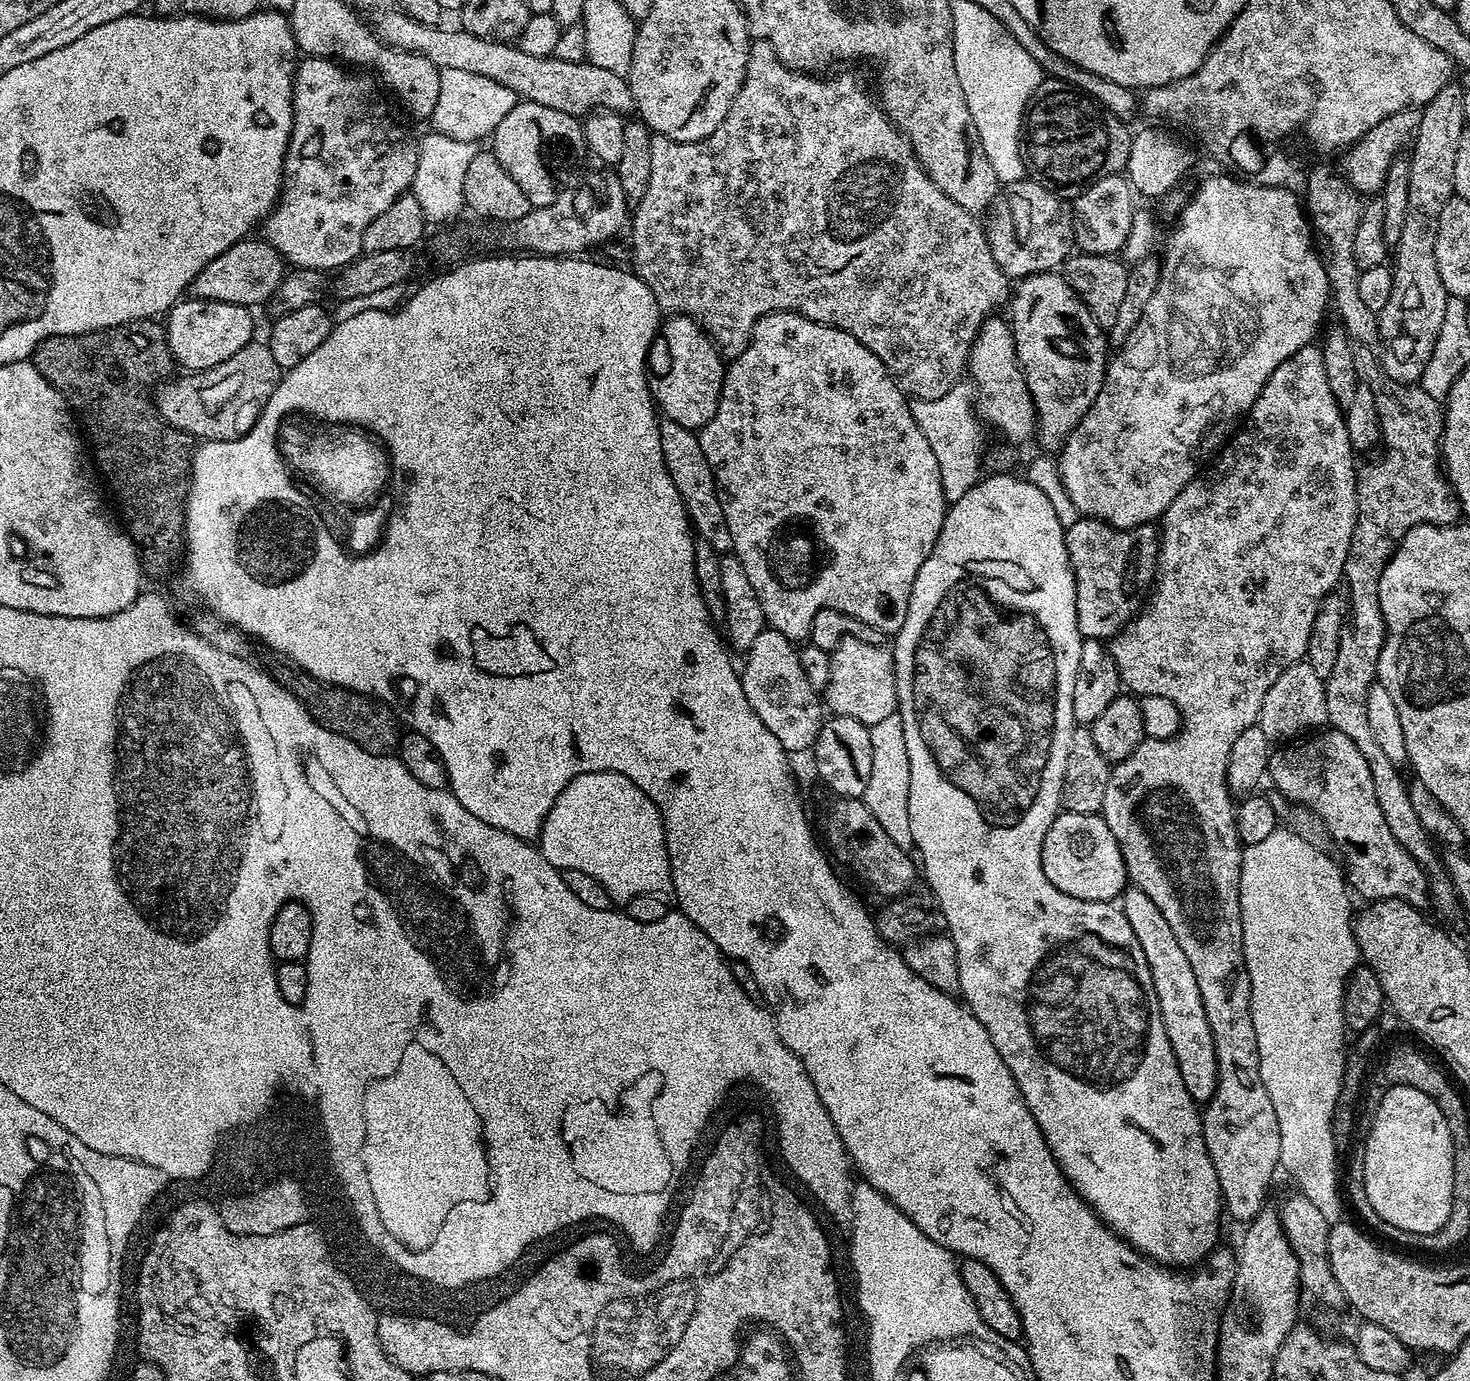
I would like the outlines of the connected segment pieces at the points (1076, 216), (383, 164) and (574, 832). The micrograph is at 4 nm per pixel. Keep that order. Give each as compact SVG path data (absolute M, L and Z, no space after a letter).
M1123 175L1104 176L1071 201L1075 247L1095 256L1116 256L1130 238L1134 189Z
M309 56L301 59L296 65L296 77L292 87L292 133L288 143L288 153L284 159L284 186L280 189L280 199L277 200L275 208L262 224L263 239L267 240L270 246L274 246L281 258L292 268L339 270L345 264L351 264L357 256L364 252L362 234L366 234L366 226L370 226L370 222L374 222L374 218L378 218L378 214L382 214L382 210L387 210L397 198L405 195L414 182L414 170L418 170L417 141L414 136L412 140L411 134L392 117L392 112L388 109L387 102L384 101L385 93L378 87L377 81L371 75L369 75L370 77L364 75L368 74L357 74L355 71L341 66L337 61L323 60L320 56Z
M592 771L573 776L571 782L559 792L543 820L538 847L540 854L560 871L578 872L596 880L605 887L610 899L620 903L617 905L624 906L624 903L644 895L673 895L673 874L660 808L624 774Z

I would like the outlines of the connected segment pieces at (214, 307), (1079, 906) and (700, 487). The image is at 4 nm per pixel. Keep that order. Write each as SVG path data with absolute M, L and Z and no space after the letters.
M195 298L177 300L166 313L168 348L172 351L173 361L184 367L181 369L194 373L218 366L226 362L226 358L234 358L242 346L253 343L252 314L249 309L230 302Z
M985 475L976 481L973 488L966 490L966 494L962 494L962 498L958 498L958 502L951 504L945 511L944 525L938 534L938 542L934 542L934 550L930 550L930 558L926 558L926 562L922 562L922 566L918 570L918 578L914 578L914 590L910 594L906 622L902 622L899 632L895 633L896 645L891 645L890 648L892 660L896 664L898 713L901 716L902 728L905 730L906 758L909 759L910 764L910 798L908 799L910 834L915 851L920 851L918 860L922 865L923 879L924 876L928 879L927 887L938 905L938 911L944 916L947 935L952 937L954 950L958 954L959 995L962 997L963 1003L974 1014L974 1018L978 1018L978 1022L982 1022L982 1026L986 1026L986 1034L990 1034L990 1042L994 1042L994 1050L998 1050L998 1054L1002 1054L1002 1062L1006 1062L1006 1066L1010 1066L1010 1074L1014 1074L1014 1082L1018 1086L1030 1114L1034 1114L1034 1122L1038 1122L1044 1140L1050 1146L1062 1174L1070 1181L1076 1193L1092 1207L1093 1212L1127 1244L1131 1244L1137 1252L1141 1252L1149 1260L1156 1261L1157 1264L1180 1270L1185 1266L1199 1265L1217 1247L1216 1239L1220 1236L1220 1212L1222 1216L1222 1197L1218 1186L1218 1174L1214 1170L1214 1162L1210 1162L1210 1154L1206 1150L1201 1109L1196 1101L1190 1098L1190 1093L1186 1091L1186 1085L1182 1083L1182 1074L1178 1074L1178 1062L1174 1062L1174 1050L1170 1050L1170 1038L1166 1038L1166 1026L1162 1026L1162 1010L1158 1010L1158 994L1154 994L1154 978L1150 974L1146 954L1142 954L1142 946L1138 946L1138 938L1134 938L1134 930L1130 930L1130 922L1126 922L1123 911L1115 903L1106 900L1070 898L1070 894L1062 894L1062 890L1055 888L1050 882L1050 878L1046 878L1046 870L1042 870L1042 842L1046 838L1046 830L1050 830L1054 818L1062 811L1060 795L1066 774L1066 754L1070 754L1072 730L1077 727L1074 718L1074 674L1078 674L1078 654L1082 654L1080 645L1082 637L1076 621L1076 576L1072 572L1070 558L1066 554L1065 529L1062 522L1058 522L1058 517L1054 514L1050 501L1046 499L1046 494L1042 494L1042 490L1038 490L1038 486L1034 486L1023 475L1016 475Z
M661 419L660 437L666 470L674 486L678 486L678 494L684 499L688 519L692 521L692 527L698 533L699 539L710 542L710 546L714 546L716 552L731 553L732 539L726 526L726 514L722 514L722 502L716 487L716 479L706 462L706 454L702 454L699 435L691 428L678 426L678 422Z

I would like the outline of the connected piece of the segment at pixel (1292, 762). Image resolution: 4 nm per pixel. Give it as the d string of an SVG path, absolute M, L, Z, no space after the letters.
M1316 730L1283 746L1269 755L1267 779L1272 779L1275 791L1285 800L1309 808L1328 827L1332 844L1340 847L1344 855L1342 864L1351 891L1365 896L1368 902L1404 900L1423 909L1430 900L1430 881L1420 863L1386 826L1386 817L1374 795L1374 778L1370 778L1370 766L1366 766L1362 750L1346 734L1335 730Z

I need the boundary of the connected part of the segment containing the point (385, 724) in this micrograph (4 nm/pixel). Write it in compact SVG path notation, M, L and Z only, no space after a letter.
M293 671L293 676L286 680L287 687L308 708L308 713L316 719L326 730L338 734L347 740L353 740L362 750L366 750L375 756L386 756L397 751L400 737L402 735L402 724L395 712L382 701L372 696L363 696L361 692L352 692L348 688L336 688L332 684L324 684L309 676L307 672Z

